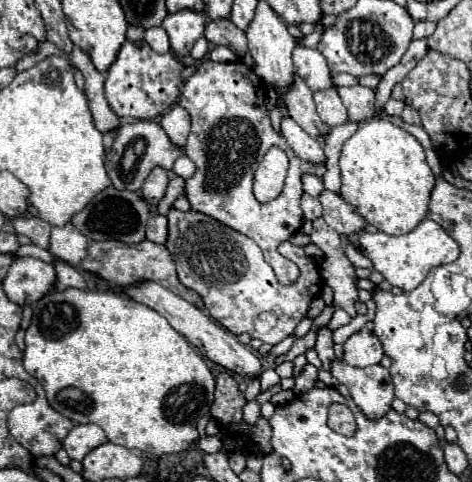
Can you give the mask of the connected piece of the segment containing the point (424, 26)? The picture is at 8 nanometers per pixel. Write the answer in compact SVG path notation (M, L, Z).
M418 21L414 25L412 39L426 39L426 37L430 37L434 33L434 29L436 29L436 23L432 23L432 21Z

